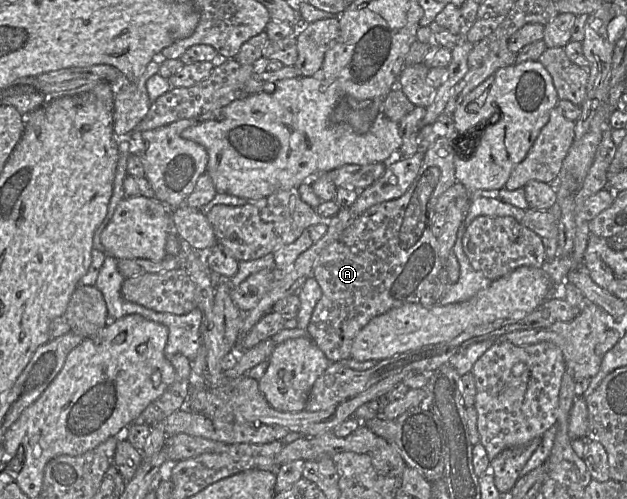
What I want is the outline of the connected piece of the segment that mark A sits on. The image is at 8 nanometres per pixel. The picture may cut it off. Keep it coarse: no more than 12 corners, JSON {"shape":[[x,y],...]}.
{"shape":[[450,124],[406,193],[315,261],[307,332],[351,358],[374,317],[443,295],[432,225],[457,182]]}

